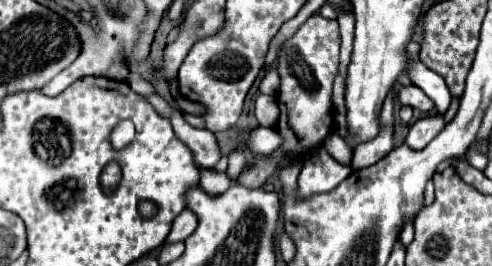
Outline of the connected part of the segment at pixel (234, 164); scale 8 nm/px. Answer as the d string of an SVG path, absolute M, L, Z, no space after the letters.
M235 150L235 152L229 156L229 168L227 168L227 176L231 178L231 182L237 182L239 174L241 174L241 172L243 172L243 168L245 168L245 164L247 164L247 158L243 158L243 152Z

